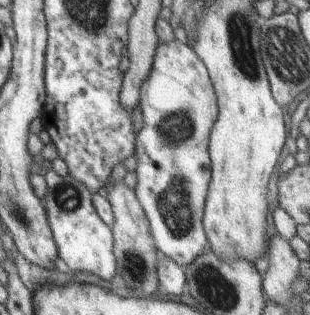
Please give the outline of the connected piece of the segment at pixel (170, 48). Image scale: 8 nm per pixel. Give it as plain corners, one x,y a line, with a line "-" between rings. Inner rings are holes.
159,38
153,58
153,69
140,92
140,111
144,126
137,134
137,195
151,224
161,256
170,257
179,265
188,266
206,246
202,224
203,206
208,184
208,132
217,117
217,104
206,68
188,48
188,44
171,38

